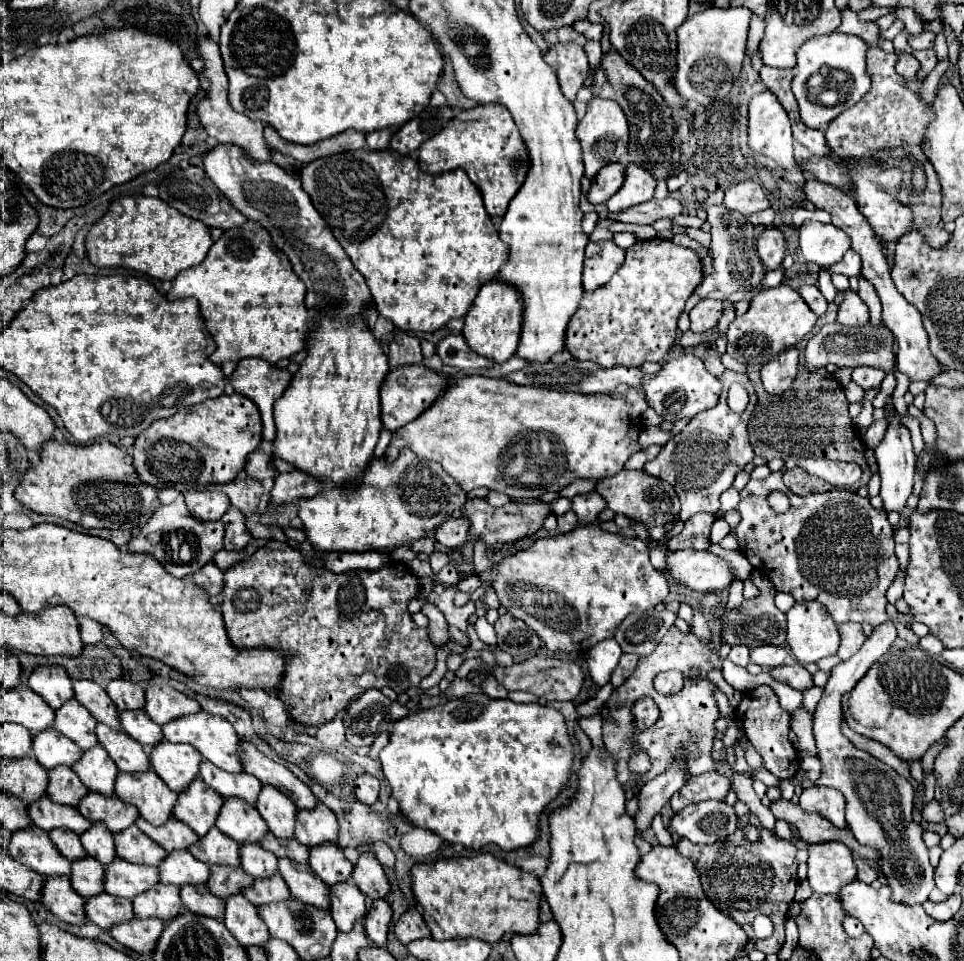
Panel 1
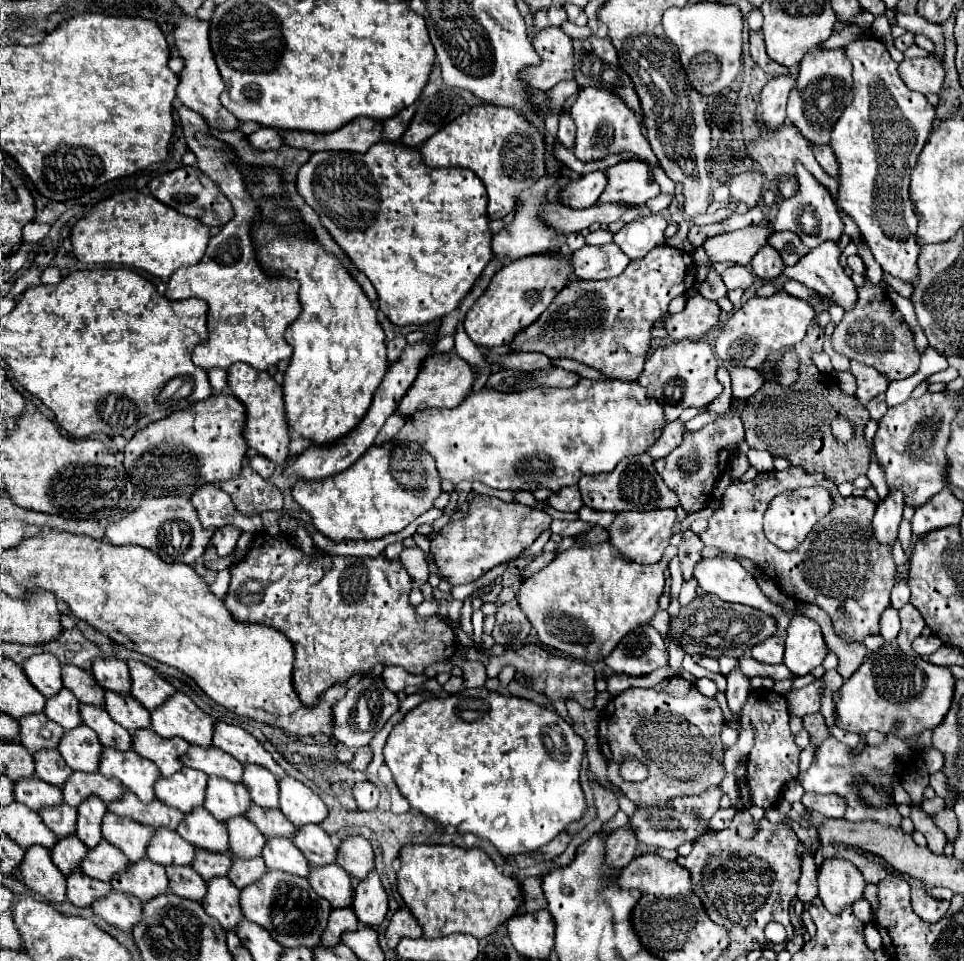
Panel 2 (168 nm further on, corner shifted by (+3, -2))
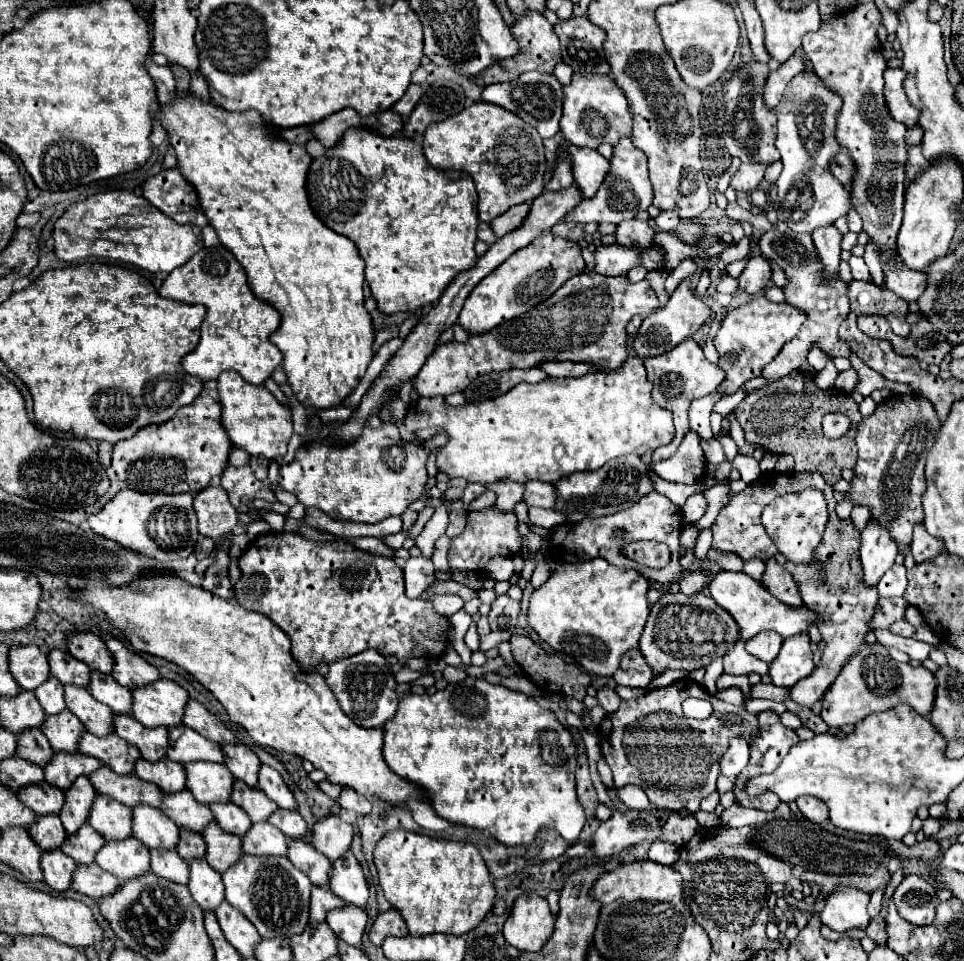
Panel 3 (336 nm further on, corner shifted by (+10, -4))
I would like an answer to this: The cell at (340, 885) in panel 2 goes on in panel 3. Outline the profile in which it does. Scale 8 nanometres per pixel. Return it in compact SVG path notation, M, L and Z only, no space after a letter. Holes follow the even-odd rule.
M291 841L289 843L289 861L301 873L305 873L315 887L329 887L333 863L323 853L315 851L315 847L309 841L307 843Z

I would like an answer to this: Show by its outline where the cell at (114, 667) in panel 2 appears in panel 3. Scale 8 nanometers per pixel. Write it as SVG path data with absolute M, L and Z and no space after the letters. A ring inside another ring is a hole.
M75 633L69 639L69 653L87 663L93 671L99 671L103 675L113 673L113 655L107 649L105 641L93 633Z

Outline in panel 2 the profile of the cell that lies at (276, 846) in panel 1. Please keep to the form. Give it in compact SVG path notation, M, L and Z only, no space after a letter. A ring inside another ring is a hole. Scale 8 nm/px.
M252 803L250 809L246 811L246 817L260 829L260 833L266 839L270 839L270 837L292 839L294 837L296 829L294 829L294 825L290 825L290 821L284 817L284 813L280 809L262 809Z

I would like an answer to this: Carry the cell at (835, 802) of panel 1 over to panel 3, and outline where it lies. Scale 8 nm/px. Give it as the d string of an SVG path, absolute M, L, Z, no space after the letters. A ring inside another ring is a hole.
M801 795L795 799L795 803L809 821L813 821L813 823L827 823L829 821L829 807L821 799Z

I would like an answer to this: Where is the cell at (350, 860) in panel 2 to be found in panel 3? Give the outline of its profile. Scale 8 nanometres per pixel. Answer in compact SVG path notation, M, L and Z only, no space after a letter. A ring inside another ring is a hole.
M329 815L315 823L311 843L329 861L337 861L347 851L351 851L353 837L355 837L355 829L351 825L343 823L339 815Z

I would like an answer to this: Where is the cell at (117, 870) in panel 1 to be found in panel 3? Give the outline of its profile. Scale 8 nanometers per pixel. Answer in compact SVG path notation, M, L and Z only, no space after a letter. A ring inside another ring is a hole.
M83 825L83 831L79 831L79 835L69 835L67 843L63 843L61 851L69 857L73 857L79 865L91 865L95 863L95 855L99 853L99 849L103 847L105 839L89 825Z

